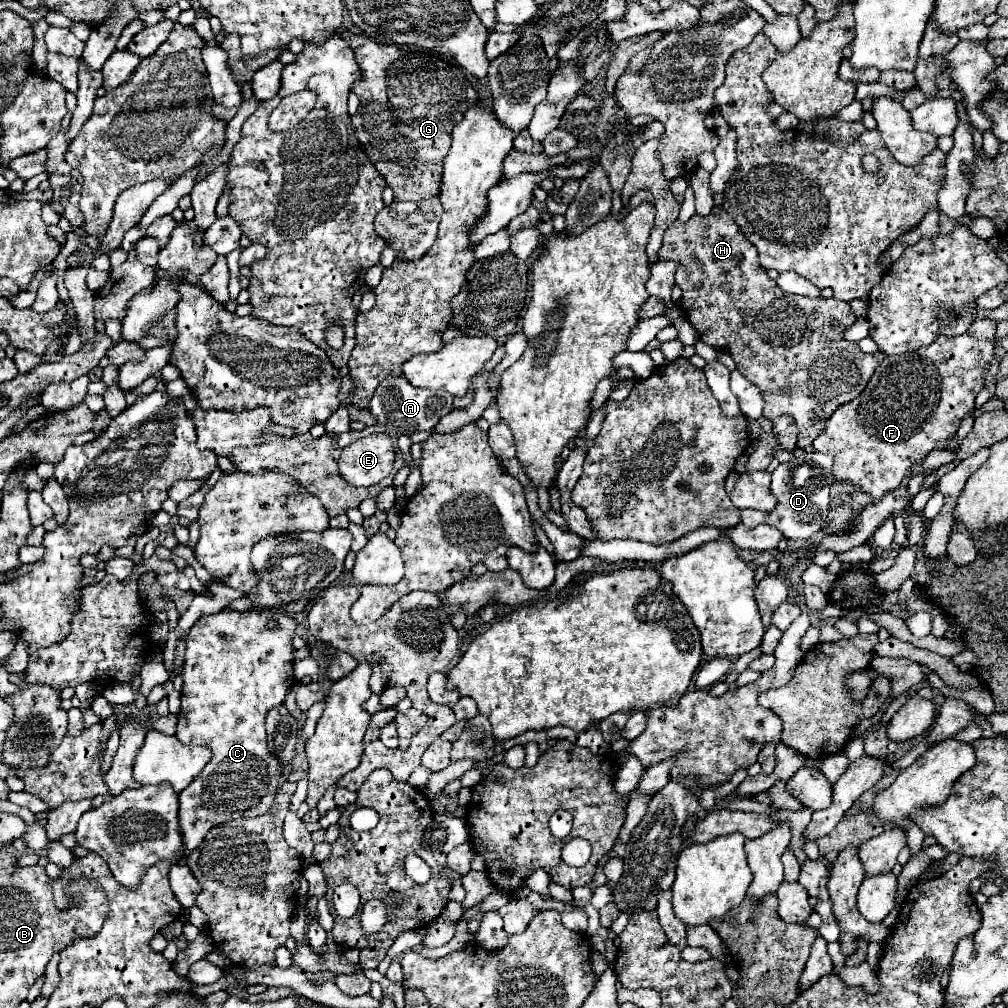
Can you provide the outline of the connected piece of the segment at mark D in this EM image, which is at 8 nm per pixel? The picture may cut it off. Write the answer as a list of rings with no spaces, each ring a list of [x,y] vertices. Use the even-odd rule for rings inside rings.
[[[800,452],[790,464],[778,464],[778,468],[772,472],[770,488],[778,498],[778,506],[772,512],[744,510],[742,522],[746,524],[746,528],[756,526],[758,522],[770,522],[770,526],[776,526],[784,536],[792,540],[810,540],[812,534],[822,528],[824,518],[828,518],[828,494],[832,484],[832,458],[822,452]]]

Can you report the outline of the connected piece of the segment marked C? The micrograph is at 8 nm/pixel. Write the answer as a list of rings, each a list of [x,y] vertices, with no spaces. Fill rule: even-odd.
[[[222,610],[218,614],[204,614],[196,620],[186,638],[186,658],[182,670],[182,706],[178,712],[178,740],[184,744],[208,746],[212,758],[208,766],[196,776],[188,788],[180,792],[180,830],[184,836],[186,854],[190,854],[206,836],[206,832],[222,822],[236,818],[254,818],[264,814],[278,792],[280,760],[268,750],[264,718],[266,712],[280,706],[294,684],[294,656],[292,636],[296,620],[278,610],[266,612],[236,612]],[[268,620],[280,624],[278,630],[266,628]]]

